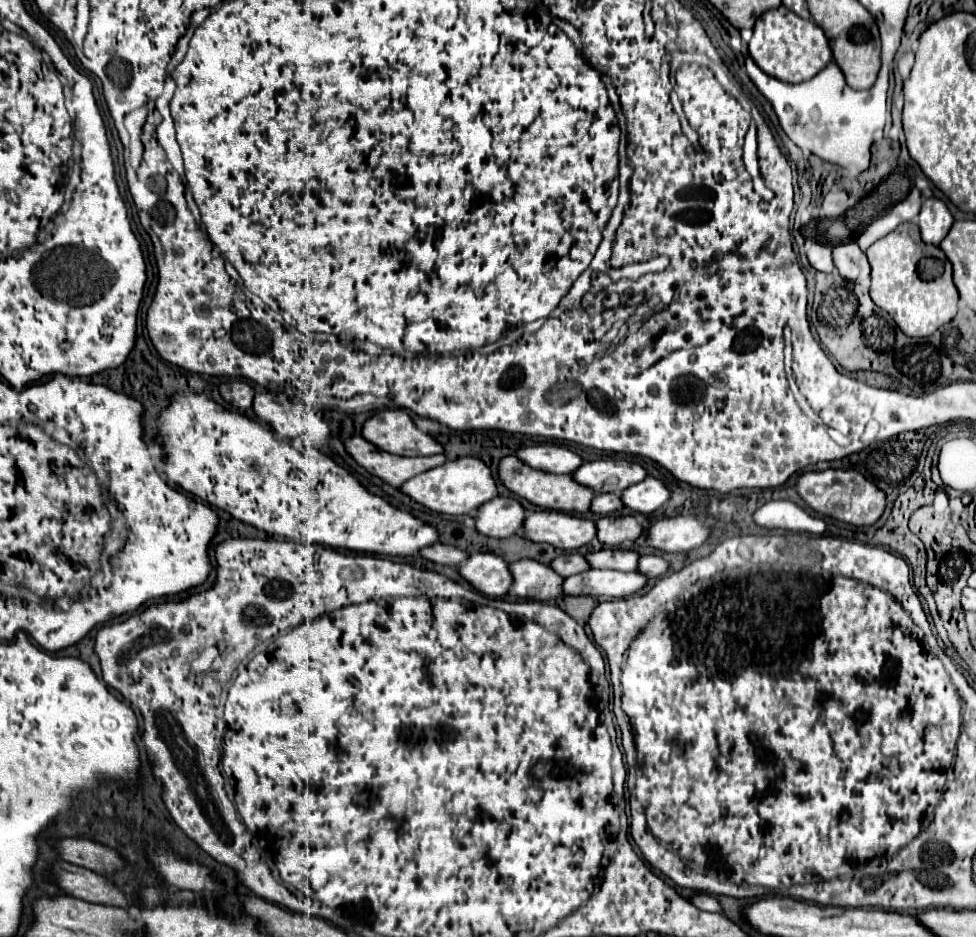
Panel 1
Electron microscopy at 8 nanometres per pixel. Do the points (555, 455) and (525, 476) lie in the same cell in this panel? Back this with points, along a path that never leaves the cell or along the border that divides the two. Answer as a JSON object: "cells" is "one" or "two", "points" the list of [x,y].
{"cells":"two","points":[[513,454],[518,460],[530,466],[530,468],[557,475],[572,475]]}

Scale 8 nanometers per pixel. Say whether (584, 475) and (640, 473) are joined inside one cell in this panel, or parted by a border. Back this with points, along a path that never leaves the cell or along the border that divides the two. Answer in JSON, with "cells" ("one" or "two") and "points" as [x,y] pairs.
{"cells":"one","points":[[591,478],[604,475]]}

